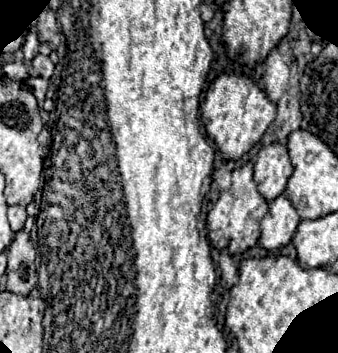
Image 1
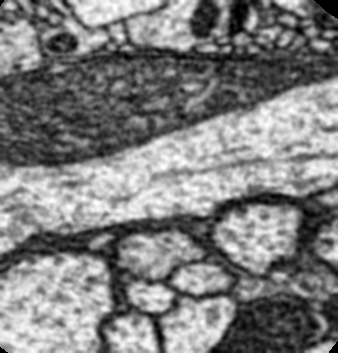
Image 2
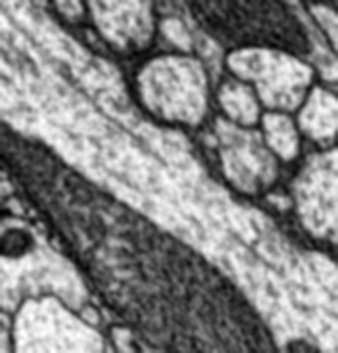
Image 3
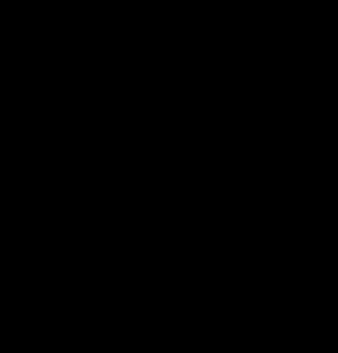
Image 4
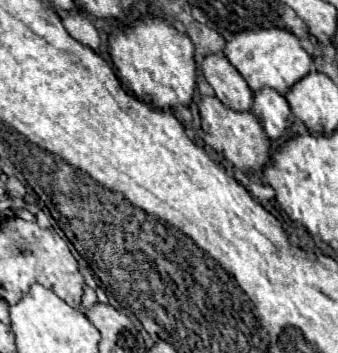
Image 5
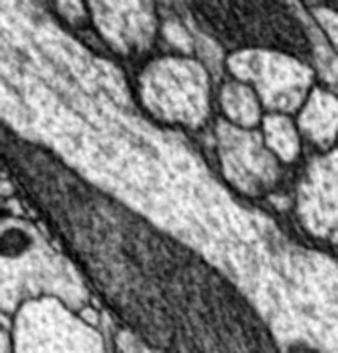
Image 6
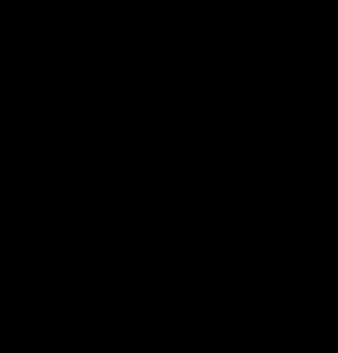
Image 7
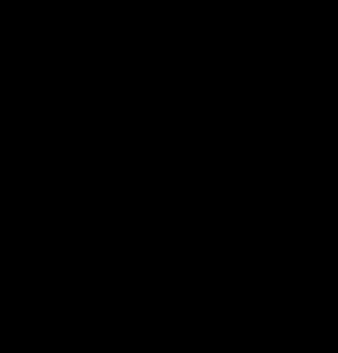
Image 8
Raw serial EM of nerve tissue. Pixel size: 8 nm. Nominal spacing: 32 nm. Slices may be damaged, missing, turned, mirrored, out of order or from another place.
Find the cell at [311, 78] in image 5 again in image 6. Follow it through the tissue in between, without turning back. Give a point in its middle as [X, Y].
[320, 119]

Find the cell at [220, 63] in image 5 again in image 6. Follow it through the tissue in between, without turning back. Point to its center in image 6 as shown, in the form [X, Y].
[240, 104]

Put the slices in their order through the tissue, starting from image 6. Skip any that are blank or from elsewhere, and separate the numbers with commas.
6, 3, 1, 2, 5

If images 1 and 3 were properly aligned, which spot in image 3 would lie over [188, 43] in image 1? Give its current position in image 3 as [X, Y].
[87, 69]

